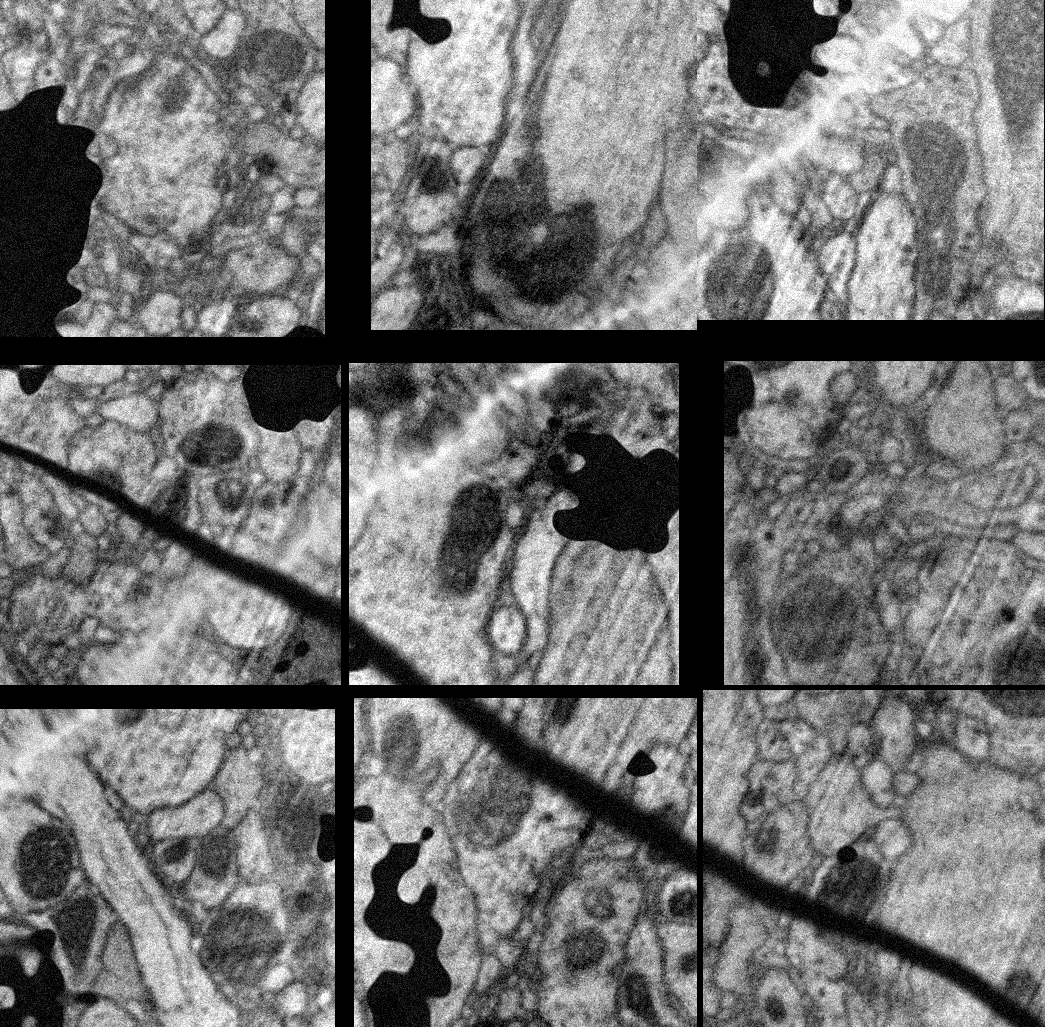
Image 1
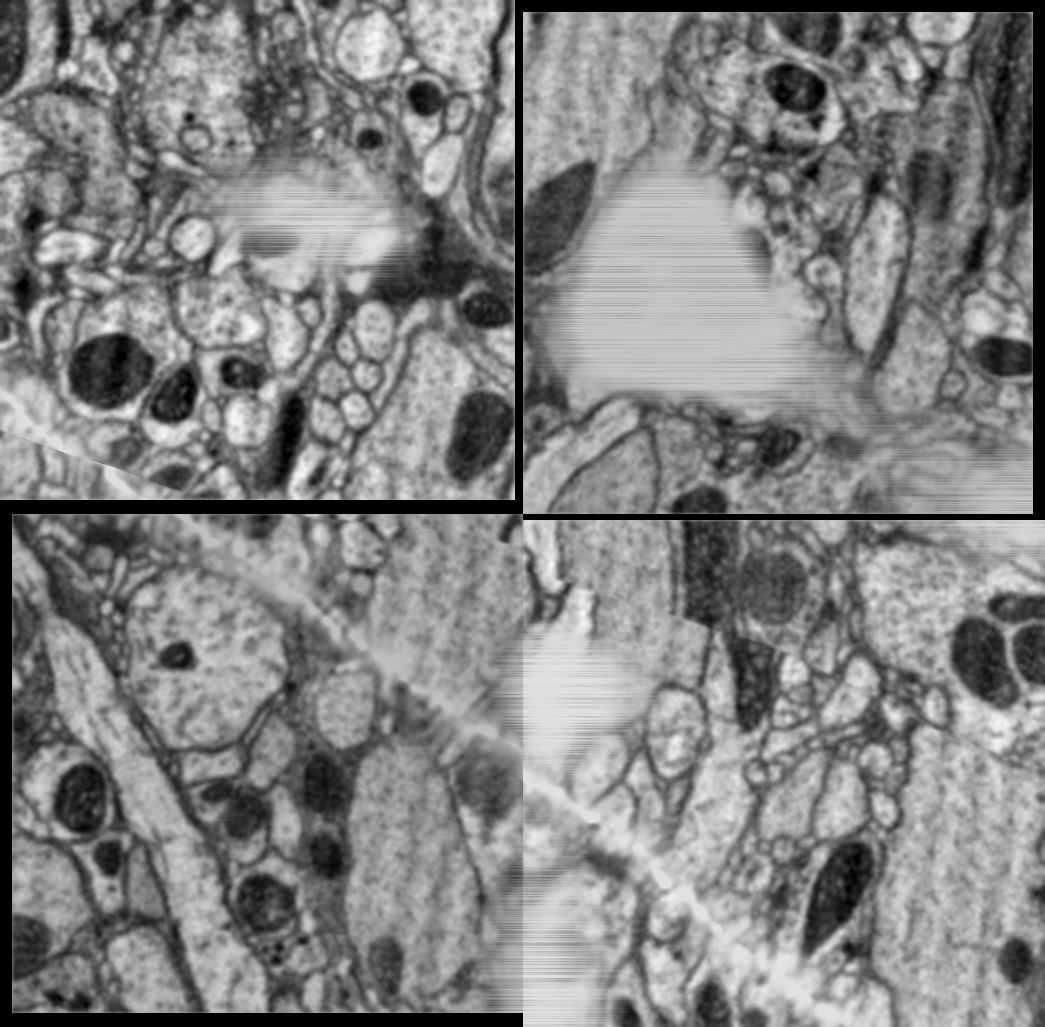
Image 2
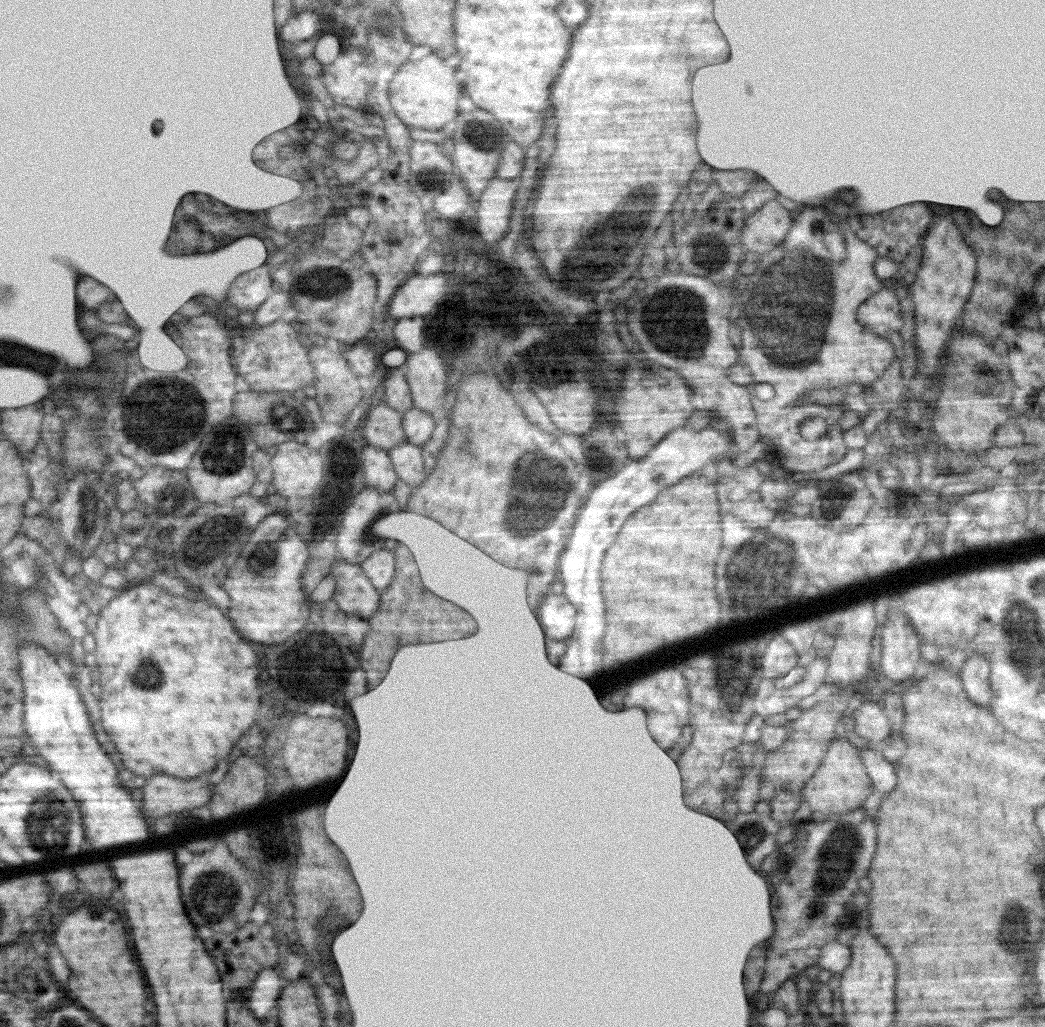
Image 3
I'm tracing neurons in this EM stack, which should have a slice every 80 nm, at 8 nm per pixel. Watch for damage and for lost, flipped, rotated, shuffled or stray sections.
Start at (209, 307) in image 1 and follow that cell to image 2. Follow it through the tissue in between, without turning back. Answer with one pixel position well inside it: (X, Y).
(231, 253)

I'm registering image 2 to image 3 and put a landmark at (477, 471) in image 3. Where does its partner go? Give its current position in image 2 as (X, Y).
(423, 411)

